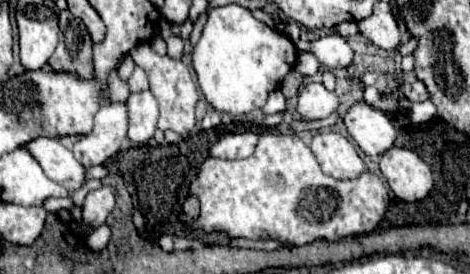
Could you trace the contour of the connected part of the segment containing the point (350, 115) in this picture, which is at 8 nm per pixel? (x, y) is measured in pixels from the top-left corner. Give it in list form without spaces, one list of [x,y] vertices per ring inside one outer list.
[[[367,101],[353,103],[343,115],[343,125],[353,141],[371,157],[379,157],[391,149],[397,137],[391,119]]]

